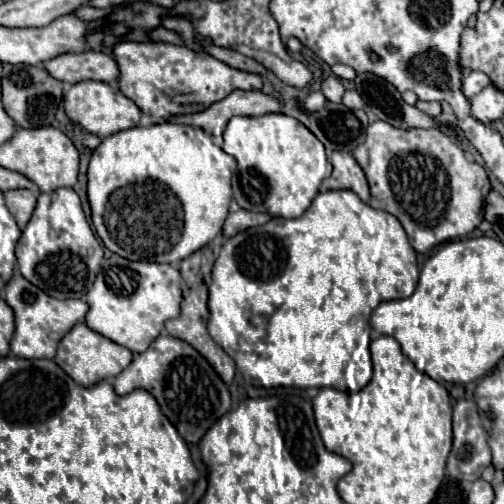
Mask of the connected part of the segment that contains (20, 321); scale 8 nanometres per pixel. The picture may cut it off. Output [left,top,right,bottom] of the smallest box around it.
[6,273,88,359]

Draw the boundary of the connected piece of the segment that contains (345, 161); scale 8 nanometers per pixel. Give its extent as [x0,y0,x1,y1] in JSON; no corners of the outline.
[322,151,370,203]

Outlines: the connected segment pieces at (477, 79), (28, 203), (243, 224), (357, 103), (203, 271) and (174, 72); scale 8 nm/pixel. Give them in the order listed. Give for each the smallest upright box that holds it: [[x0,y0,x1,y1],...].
[[460,71,492,97],[6,189,36,229],[222,209,272,237],[342,91,362,109],[166,247,236,385],[114,41,262,119]]

